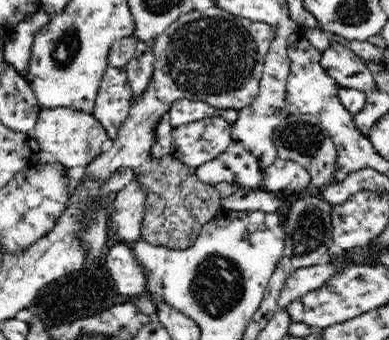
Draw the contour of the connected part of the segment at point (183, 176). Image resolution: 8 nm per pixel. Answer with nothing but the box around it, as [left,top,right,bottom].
[136,154,223,251]

